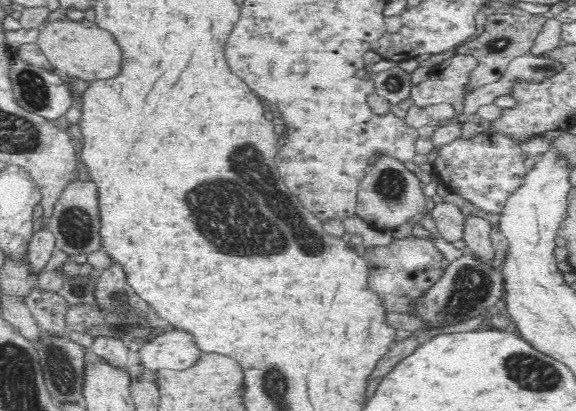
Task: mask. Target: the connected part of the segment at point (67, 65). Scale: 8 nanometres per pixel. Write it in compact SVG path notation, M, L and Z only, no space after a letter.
M85 18L79 22L55 20L39 27L37 43L50 64L55 65L62 74L87 82L91 78L113 76L119 68L119 48L117 44L109 42L109 36L108 32L97 28L93 21Z

